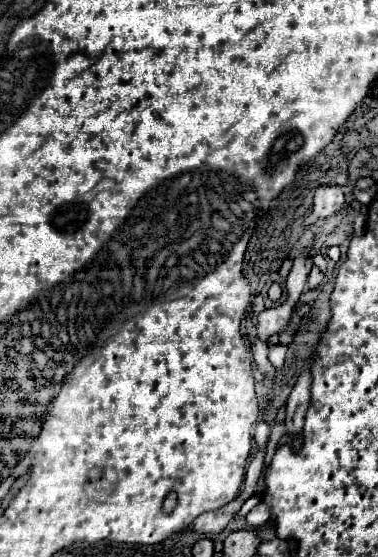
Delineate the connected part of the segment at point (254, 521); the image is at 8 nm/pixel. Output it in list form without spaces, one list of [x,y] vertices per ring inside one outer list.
[[[262,501],[245,516],[245,520],[251,528],[259,528],[269,520],[269,516],[271,516],[271,508]]]

